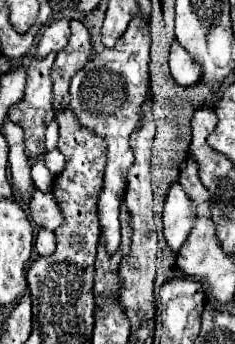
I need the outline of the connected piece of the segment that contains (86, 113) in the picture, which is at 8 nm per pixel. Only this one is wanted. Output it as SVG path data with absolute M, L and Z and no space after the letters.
M135 16L129 22L125 36L121 36L121 40L117 40L113 48L105 48L101 54L93 56L87 66L79 70L71 80L69 108L73 108L83 126L91 128L109 144L103 190L99 194L99 222L109 254L113 254L121 242L119 204L127 188L127 172L133 164L129 136L133 134L133 128L141 124L141 104L149 94L149 44L149 20L145 20L143 16Z

